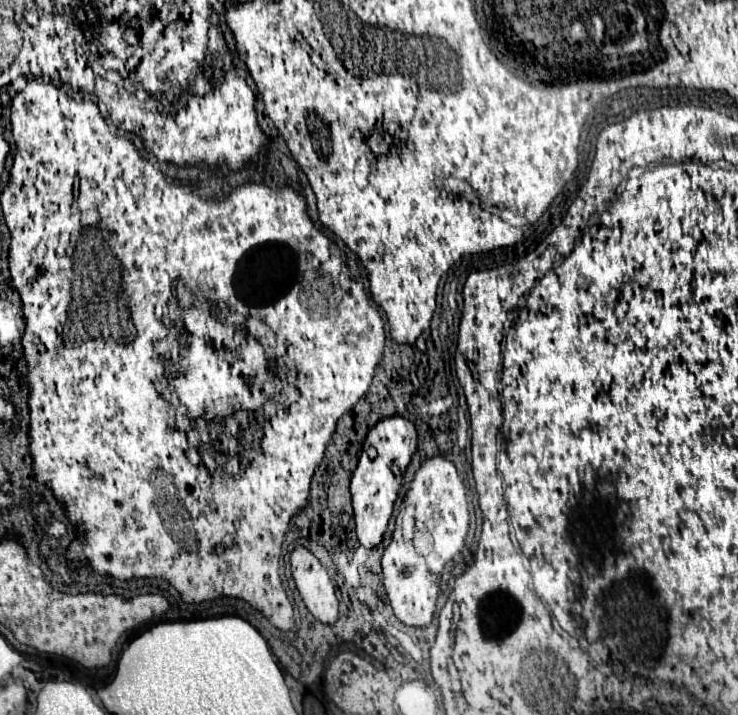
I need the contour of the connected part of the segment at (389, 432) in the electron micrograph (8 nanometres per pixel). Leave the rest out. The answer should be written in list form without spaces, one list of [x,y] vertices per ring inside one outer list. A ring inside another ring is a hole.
[[[388,417],[384,421],[378,421],[376,427],[366,435],[366,447],[360,455],[356,473],[352,475],[350,491],[352,491],[358,541],[366,549],[374,549],[382,543],[382,539],[386,535],[388,521],[392,517],[392,509],[394,509],[394,503],[396,503],[400,487],[402,487],[402,475],[406,473],[406,469],[412,461],[412,455],[416,453],[416,447],[418,447],[416,427],[414,427],[414,423],[410,423],[404,417]],[[366,447],[374,447],[378,455],[374,459],[370,459]]]

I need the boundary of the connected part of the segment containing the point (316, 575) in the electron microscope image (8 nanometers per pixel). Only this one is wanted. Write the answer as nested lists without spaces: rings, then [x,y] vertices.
[[[304,547],[292,551],[292,577],[308,611],[324,625],[338,621],[338,597],[334,583],[320,561]]]

